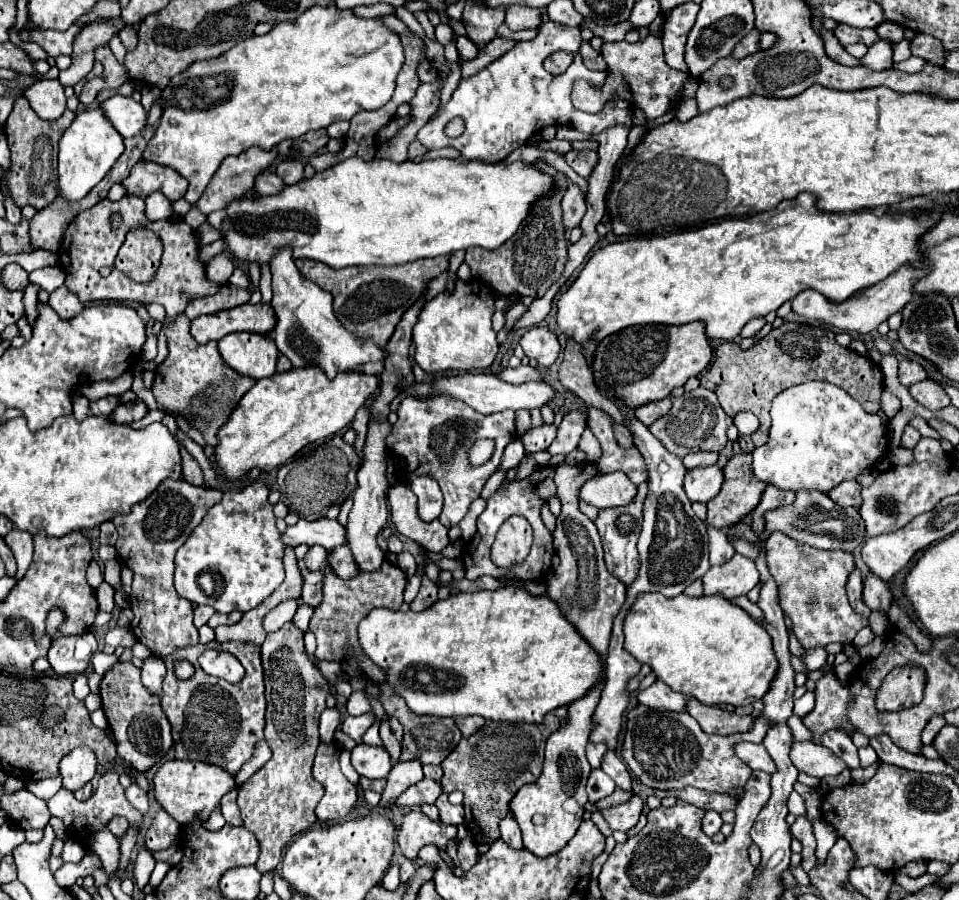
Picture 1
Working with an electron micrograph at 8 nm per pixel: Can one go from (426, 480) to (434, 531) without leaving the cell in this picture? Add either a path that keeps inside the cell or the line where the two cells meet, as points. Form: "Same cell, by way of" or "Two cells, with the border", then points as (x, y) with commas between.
Two cells, with the border (408, 483), (410, 489), (414, 492), (414, 495), (416, 495), (417, 497), (419, 516), (424, 521), (427, 522), (439, 518)

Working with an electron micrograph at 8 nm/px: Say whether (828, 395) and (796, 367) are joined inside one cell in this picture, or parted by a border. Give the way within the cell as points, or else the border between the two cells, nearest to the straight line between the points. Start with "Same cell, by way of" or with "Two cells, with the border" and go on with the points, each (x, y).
Two cells, with the border (773, 400), (776, 395), (794, 385), (818, 380), (827, 381), (846, 390), (846, 393), (857, 399), (865, 410)

